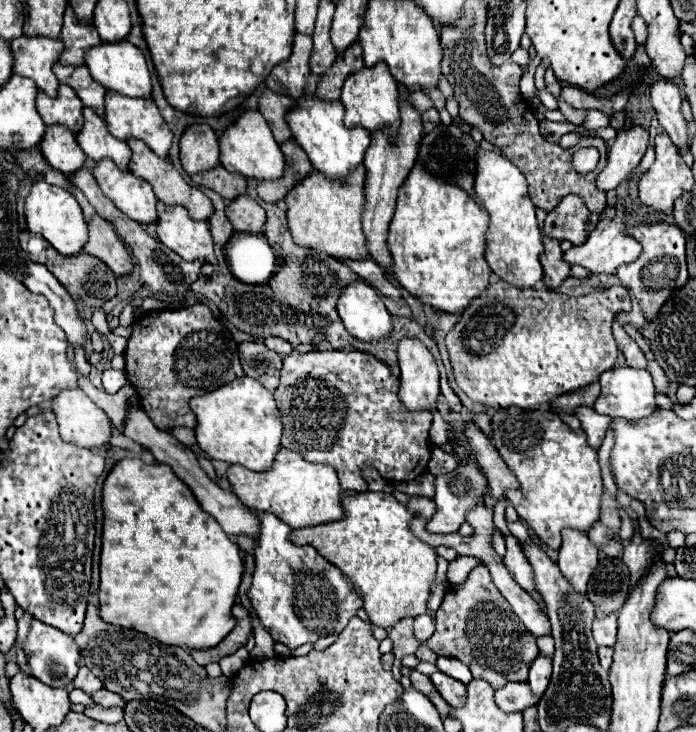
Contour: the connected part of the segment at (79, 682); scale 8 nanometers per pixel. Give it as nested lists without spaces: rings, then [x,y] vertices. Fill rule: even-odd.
[[[80,667],[78,675],[74,679],[74,687],[76,689],[82,689],[88,695],[92,695],[94,691],[102,689],[102,681],[96,675],[92,675],[92,671],[88,671],[88,667]]]

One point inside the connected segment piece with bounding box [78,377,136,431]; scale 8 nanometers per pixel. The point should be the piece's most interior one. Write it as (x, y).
(114, 406)

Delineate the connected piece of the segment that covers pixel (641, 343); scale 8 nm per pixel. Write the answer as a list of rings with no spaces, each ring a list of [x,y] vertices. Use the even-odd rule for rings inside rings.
[[[626,325],[624,326],[625,331],[627,334],[632,338],[638,346],[641,348],[642,353],[644,353],[644,357],[648,360],[652,360],[654,358],[654,354],[650,350],[650,347],[646,340],[642,337],[642,335],[637,331],[634,325]]]

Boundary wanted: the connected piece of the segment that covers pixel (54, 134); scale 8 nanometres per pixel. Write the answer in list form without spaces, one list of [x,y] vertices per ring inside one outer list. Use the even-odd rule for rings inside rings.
[[[48,125],[44,137],[40,141],[40,151],[46,161],[62,171],[64,175],[72,175],[74,171],[84,167],[84,151],[76,143],[76,137],[64,125]]]

